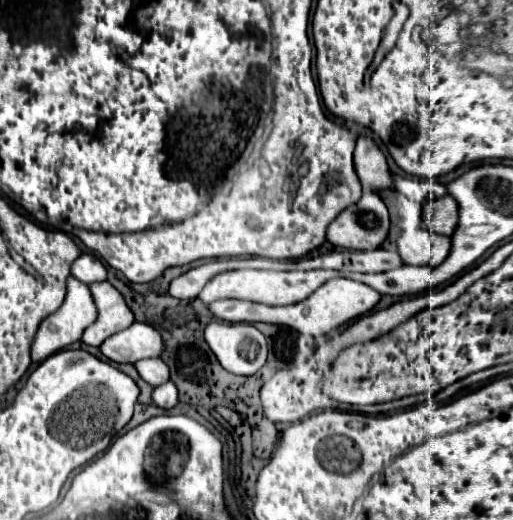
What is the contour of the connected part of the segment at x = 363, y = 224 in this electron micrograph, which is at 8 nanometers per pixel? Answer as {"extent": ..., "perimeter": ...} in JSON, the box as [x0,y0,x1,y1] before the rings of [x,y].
{"extent":[326,190,388,250],"perimeter":[[[364,190],[360,200],[340,212],[328,226],[326,240],[340,248],[374,250],[388,234],[388,210],[378,194]]]}

